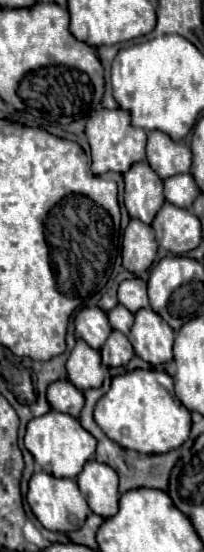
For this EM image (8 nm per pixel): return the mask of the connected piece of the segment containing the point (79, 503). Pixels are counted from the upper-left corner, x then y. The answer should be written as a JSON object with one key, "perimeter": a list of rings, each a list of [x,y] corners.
{"perimeter":[[[35,472],[33,478],[29,480],[29,492],[27,492],[27,502],[37,516],[37,520],[47,528],[47,530],[57,530],[57,532],[71,532],[79,530],[85,524],[85,518],[91,514],[85,498],[81,496],[77,482],[71,478],[55,478],[47,472]]]}

